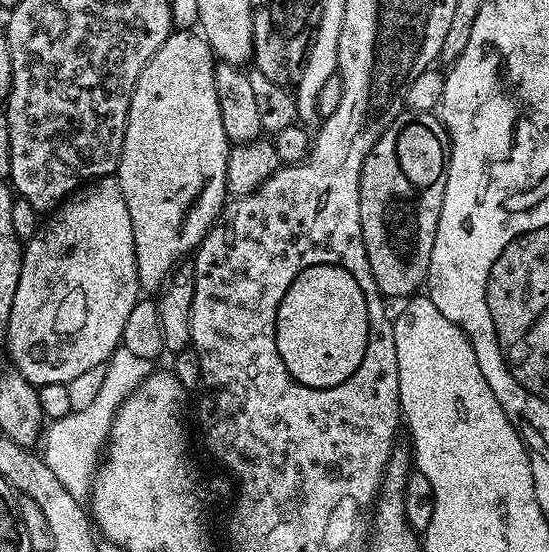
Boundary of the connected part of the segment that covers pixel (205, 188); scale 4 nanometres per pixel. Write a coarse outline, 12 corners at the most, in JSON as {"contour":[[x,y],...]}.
{"contour":[[174,29],[131,96],[115,177],[141,289],[227,205],[213,49]]}

